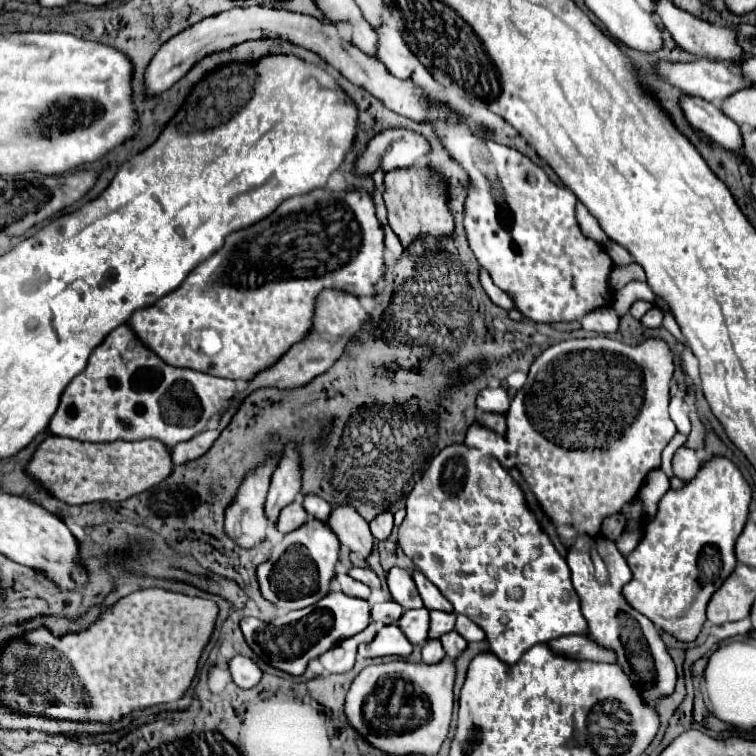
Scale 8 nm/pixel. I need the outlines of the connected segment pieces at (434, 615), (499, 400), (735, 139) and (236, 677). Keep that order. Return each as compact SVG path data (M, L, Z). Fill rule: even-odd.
M433 610L433 612L429 612L431 614L431 636L429 638L439 638L441 634L445 634L445 632L449 632L449 630L453 630L455 628L455 618L457 618L457 614L455 612L451 612L451 614L443 614L441 610Z
M487 386L477 396L477 408L481 412L507 412L509 410L509 394L503 386Z
M681 94L679 108L683 110L683 116L687 118L687 122L693 128L703 130L715 144L723 146L729 152L739 150L741 128L735 122L731 122L717 106L713 106L711 102L699 96Z
M235 656L229 662L229 670L231 670L233 682L241 688L253 688L259 682L259 678L263 676L261 668L247 656Z

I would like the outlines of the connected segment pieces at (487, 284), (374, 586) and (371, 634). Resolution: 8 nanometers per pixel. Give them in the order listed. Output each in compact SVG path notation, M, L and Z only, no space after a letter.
M481 270L479 272L479 282L481 282L481 286L485 288L485 292L487 292L487 296L497 304L497 306L501 306L503 310L515 310L515 302L513 302L513 298L505 292L505 290L501 290L499 286L495 286L493 282L491 282L491 276L489 274L485 274L485 270Z
M351 568L349 576L363 582L365 586L369 586L371 590L381 590L381 582L377 578L377 574L371 568Z
M371 622L363 632L339 642L337 646L333 646L331 650L327 650L319 662L323 664L323 668L329 672L329 674L343 674L343 672L349 672L355 664L355 656L357 656L357 646L361 642L371 642L377 634L377 626L375 622Z

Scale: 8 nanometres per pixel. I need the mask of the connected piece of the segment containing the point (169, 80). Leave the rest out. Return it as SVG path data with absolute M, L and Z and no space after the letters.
M261 6L233 8L233 10L221 12L217 16L209 16L205 20L197 22L195 26L191 26L189 30L183 30L181 34L173 36L173 40L169 40L165 46L159 48L159 52L155 54L155 58L151 60L151 64L147 68L147 78L145 78L147 92L151 96L161 94L167 88L171 88L177 80L181 80L205 56L209 56L213 52L225 52L241 42L259 40L259 38L283 38L283 40L289 40L291 44L297 44L297 46L303 46L307 50L317 52L327 64L331 64L335 70L339 70L349 82L369 90L389 110L393 110L405 118L411 118L415 122L427 122L431 118L447 118L447 120L457 118L455 110L439 108L439 106L431 104L429 100L423 100L419 88L413 82L397 80L395 76L391 76L387 72L387 68L377 58L371 58L365 52L361 52L357 46L341 40L335 24L325 24L313 16L305 16L305 14L297 14L297 12L287 12L287 10L277 10L277 8L261 8Z

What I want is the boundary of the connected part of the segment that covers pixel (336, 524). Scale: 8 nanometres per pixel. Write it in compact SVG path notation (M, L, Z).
M351 504L333 506L329 526L337 534L341 544L347 544L353 552L367 558L373 548L373 534L369 532L367 520Z

